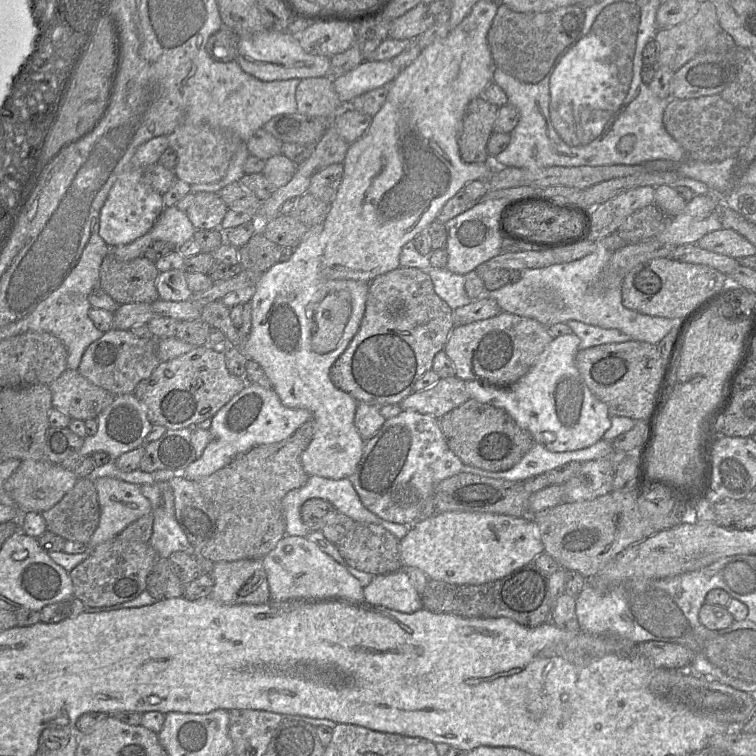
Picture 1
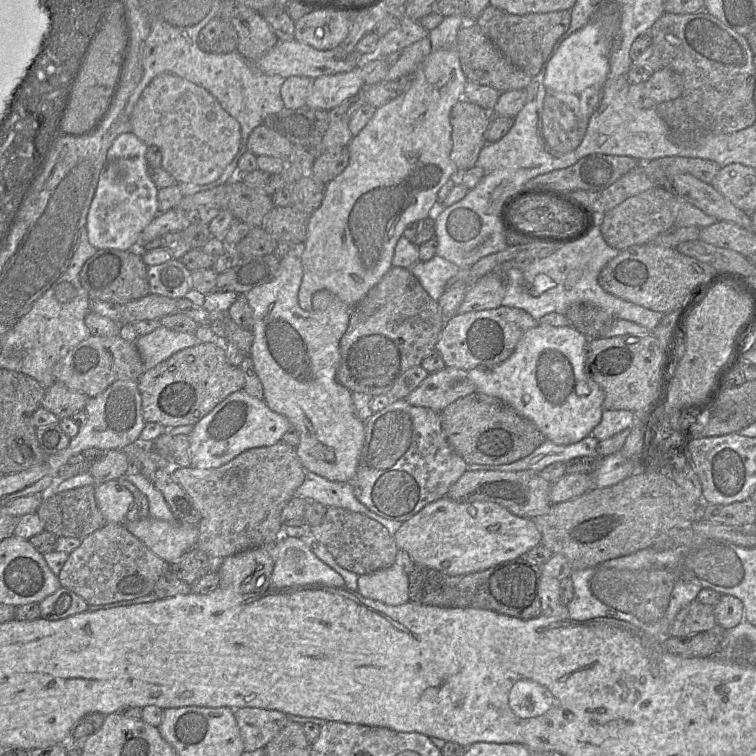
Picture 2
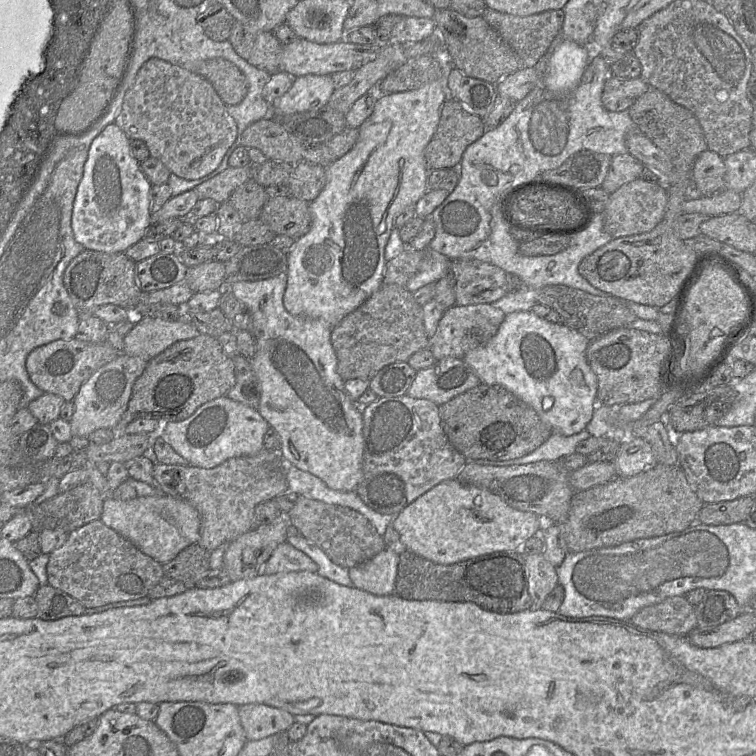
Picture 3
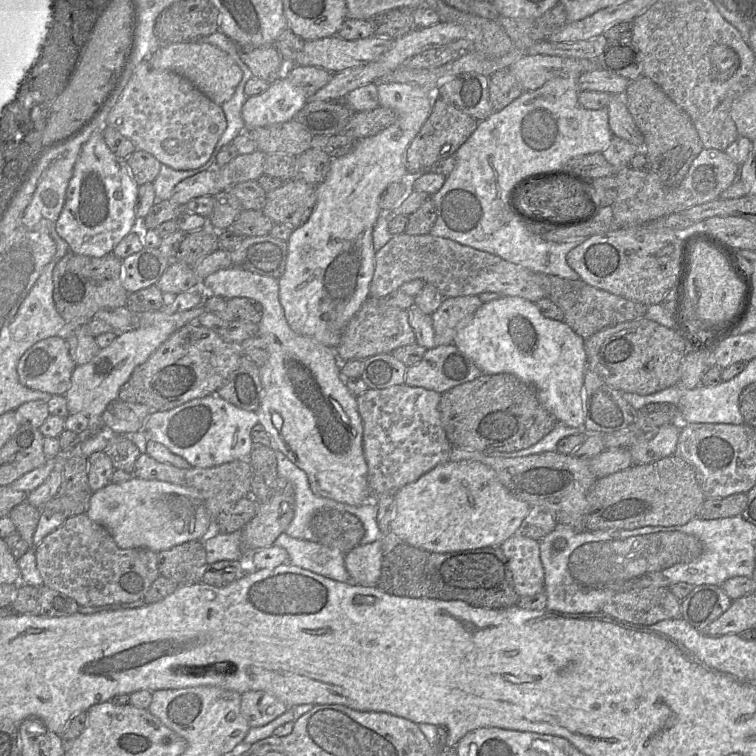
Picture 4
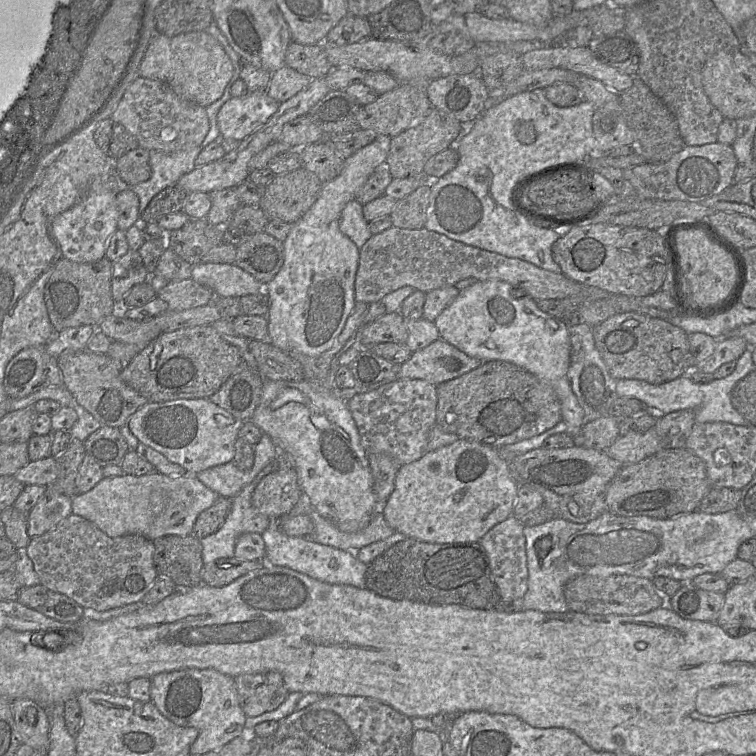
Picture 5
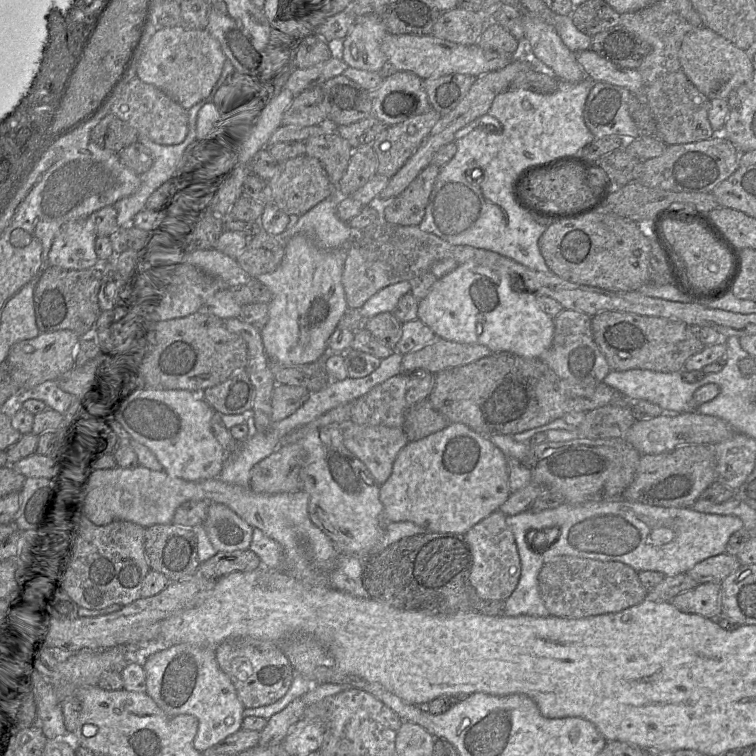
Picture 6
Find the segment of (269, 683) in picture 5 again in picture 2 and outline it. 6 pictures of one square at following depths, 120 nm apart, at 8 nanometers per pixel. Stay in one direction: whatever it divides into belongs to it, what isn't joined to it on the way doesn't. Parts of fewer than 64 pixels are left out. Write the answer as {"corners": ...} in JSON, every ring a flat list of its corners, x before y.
{"corners":[[246,707,236,709,234,715,247,752,265,748,289,723,288,716,276,710]]}

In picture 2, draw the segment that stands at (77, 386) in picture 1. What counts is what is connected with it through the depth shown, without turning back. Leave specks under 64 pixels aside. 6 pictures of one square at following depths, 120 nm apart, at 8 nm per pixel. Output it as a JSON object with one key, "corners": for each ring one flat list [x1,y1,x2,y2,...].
{"corners":[[56,381,46,389,41,407,61,420,84,411,89,399,87,395,71,390,65,384]]}

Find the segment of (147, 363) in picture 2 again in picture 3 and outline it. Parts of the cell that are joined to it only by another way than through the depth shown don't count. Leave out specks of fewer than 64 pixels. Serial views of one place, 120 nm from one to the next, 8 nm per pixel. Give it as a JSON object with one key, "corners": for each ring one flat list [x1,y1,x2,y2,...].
{"corners":[[136,318,132,330,123,337,122,352,149,361,174,343,192,339,198,334,196,327,185,320]]}

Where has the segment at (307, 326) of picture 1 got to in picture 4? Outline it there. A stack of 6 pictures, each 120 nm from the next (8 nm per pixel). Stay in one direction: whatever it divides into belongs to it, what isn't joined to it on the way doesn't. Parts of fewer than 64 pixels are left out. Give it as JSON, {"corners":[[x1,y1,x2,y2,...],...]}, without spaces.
{"corners":[[234,266,218,270,201,282,203,291,224,299,249,298,262,307,258,335,268,347,268,359,259,368,262,384,262,401,257,410,259,423,271,438,272,448,282,452,292,463,303,470,318,496,358,506,370,500,368,466,363,451,363,425,358,412,356,396,346,387,341,374,341,363,333,348,295,333,287,323,279,302,279,281]]}

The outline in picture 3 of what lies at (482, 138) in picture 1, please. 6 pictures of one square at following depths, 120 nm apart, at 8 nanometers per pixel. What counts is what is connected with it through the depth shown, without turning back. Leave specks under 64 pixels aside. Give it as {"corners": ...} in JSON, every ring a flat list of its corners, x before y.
{"corners":[[446,99,441,112,437,130,427,145,424,155,429,169,452,169,458,167,466,148,481,138,487,127,482,118,467,111,455,99]]}

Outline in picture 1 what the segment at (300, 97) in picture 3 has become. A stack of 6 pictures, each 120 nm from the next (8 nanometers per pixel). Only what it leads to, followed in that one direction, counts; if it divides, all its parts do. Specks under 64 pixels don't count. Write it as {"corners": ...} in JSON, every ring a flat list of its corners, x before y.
{"corners":[[364,59,354,70,333,79,333,86,343,104,370,90,389,86,402,69,391,60]]}

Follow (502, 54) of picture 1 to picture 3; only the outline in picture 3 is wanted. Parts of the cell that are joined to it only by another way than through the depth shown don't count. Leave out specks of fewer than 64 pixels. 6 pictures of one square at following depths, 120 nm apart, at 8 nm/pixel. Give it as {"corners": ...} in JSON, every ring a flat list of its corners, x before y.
{"corners":[[487,7,482,17,520,57,524,67,535,67,545,56,553,40,562,29,565,14,563,9,556,9,521,17,501,13]]}

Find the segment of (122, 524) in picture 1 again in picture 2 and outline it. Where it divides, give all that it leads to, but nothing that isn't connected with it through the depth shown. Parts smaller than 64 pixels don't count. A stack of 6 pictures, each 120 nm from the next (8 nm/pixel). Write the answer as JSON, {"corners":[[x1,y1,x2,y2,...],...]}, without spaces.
{"corners":[[117,480,95,485,94,497,105,521,111,523,123,524,125,515,134,502,133,494]]}

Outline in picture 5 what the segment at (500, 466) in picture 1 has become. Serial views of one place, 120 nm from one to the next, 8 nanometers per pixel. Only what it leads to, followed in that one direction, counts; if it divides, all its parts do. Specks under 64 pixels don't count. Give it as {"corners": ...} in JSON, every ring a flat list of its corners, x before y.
{"corners":[[507,361,482,362,476,369,435,385,436,425,459,439,501,448,540,435,562,420,561,404,552,386]]}

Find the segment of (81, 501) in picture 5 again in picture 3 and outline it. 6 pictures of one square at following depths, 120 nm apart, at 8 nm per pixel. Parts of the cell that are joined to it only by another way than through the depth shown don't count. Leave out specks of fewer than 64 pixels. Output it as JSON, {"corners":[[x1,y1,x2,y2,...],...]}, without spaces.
{"corners":[[164,494,137,496,125,501,106,497,99,520,160,564,172,560,199,538,198,511,188,502]]}

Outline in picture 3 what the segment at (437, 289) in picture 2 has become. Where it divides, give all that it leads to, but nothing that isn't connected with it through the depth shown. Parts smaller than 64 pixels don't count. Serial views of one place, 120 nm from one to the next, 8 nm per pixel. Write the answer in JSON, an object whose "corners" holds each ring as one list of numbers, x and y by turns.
{"corners":[[430,247,424,250,426,253,421,263,421,270,405,285,406,289,412,293,430,283,436,284,438,280,446,277,451,270,452,260,447,256]]}

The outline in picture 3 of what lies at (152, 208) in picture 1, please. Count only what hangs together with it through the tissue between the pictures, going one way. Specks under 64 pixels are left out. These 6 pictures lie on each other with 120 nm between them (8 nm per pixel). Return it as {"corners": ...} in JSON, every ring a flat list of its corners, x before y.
{"corners":[[114,123,107,125,93,140,84,165,83,177,74,200,71,227,75,240,86,250,124,253,142,240,151,225,150,190,152,184,133,156,128,136]]}

